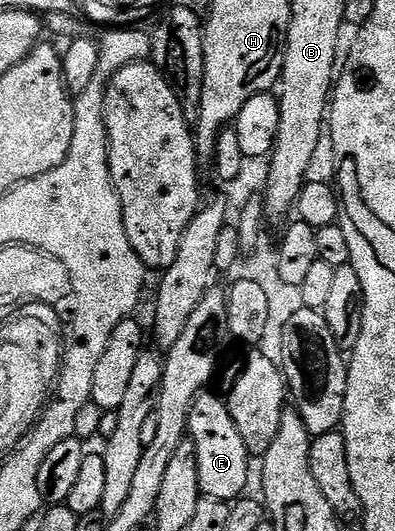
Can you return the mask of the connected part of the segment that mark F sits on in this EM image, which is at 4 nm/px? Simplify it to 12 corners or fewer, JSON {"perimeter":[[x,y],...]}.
{"perimeter":[[203,391],[189,412],[199,487],[230,503],[251,454],[229,406]]}

